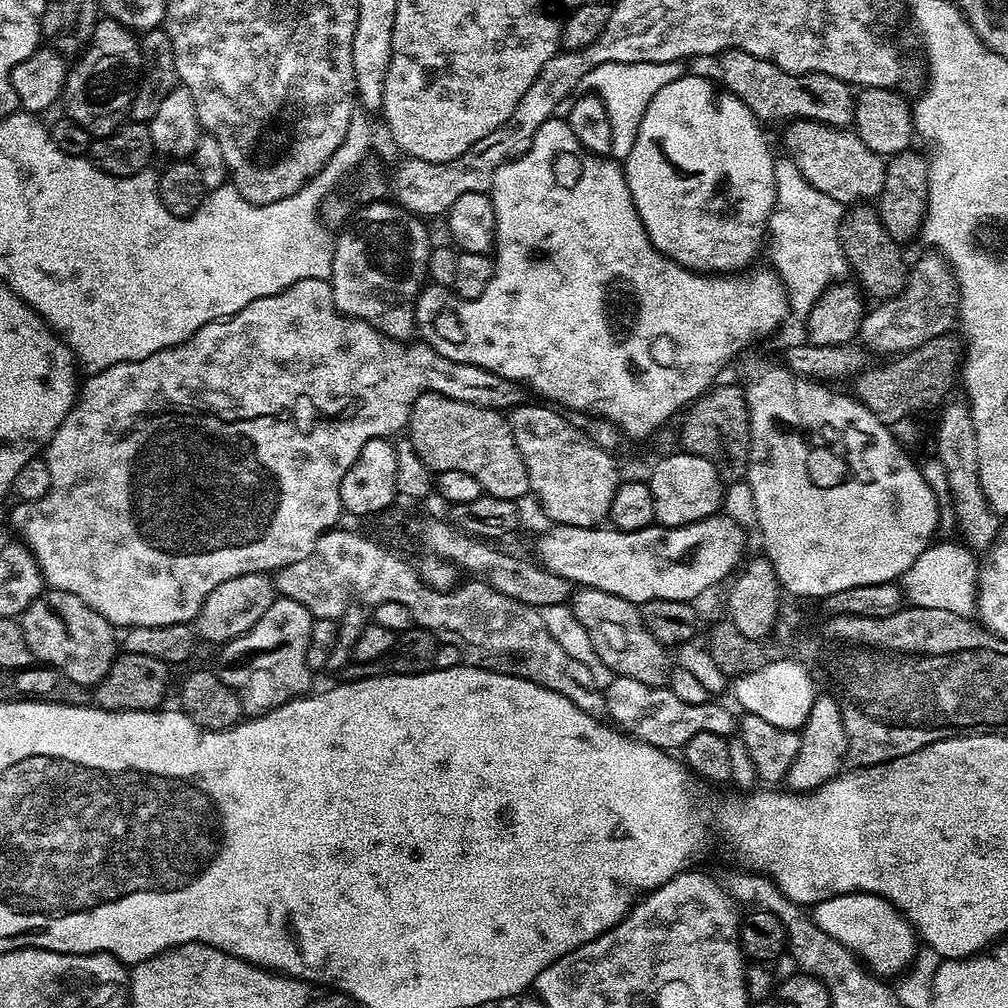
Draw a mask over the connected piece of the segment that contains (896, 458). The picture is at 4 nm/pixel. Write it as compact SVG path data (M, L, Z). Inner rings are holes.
M756 360L748 368L748 377L742 380L744 401L748 407L750 438L752 445L748 451L748 475L746 485L752 491L752 504L756 507L756 520L760 523L760 536L764 539L763 555L774 566L780 579L781 589L796 596L817 596L823 598L838 594L838 590L850 590L854 586L874 586L899 581L910 569L914 560L933 543L932 535L940 524L940 504L936 492L928 485L920 468L899 448L897 437L889 425L882 423L855 395L843 396L835 392L835 387L822 382L813 382L802 376L795 376L783 363L771 364L768 360Z

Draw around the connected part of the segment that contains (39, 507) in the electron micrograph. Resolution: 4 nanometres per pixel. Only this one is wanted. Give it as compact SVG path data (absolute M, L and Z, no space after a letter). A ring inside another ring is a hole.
M306 278L281 292L258 298L227 320L215 320L202 326L189 340L178 346L158 350L158 354L150 354L150 358L142 358L138 362L115 364L101 372L91 373L87 379L85 384L83 381L79 385L70 414L66 414L62 426L58 426L52 441L48 443L46 459L50 490L41 500L17 503L17 508L12 512L11 527L24 547L32 553L32 559L40 567L49 589L82 598L86 606L93 608L103 620L110 621L117 629L122 628L120 630L191 625L198 610L202 610L202 602L206 602L206 594L222 586L222 582L255 572L276 574L280 568L306 558L306 554L314 550L320 535L337 527L339 520L336 519L342 516L342 478L346 478L346 470L350 470L358 454L362 454L362 446L371 440L395 437L395 432L403 433L408 427L414 402L422 394L433 392L470 406L497 410L511 410L526 400L525 385L517 380L502 378L502 374L494 374L482 366L454 362L423 342L392 340L374 326L352 316L344 316L334 306L331 283L318 278Z

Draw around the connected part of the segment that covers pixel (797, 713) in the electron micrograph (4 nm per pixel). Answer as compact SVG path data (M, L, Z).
M769 659L758 670L735 677L730 684L730 696L741 704L744 712L758 714L758 718L766 718L766 722L779 728L800 730L818 695L818 688L812 685L813 673L809 672L796 660Z

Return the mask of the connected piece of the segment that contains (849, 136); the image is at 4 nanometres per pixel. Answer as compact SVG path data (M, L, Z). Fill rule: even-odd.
M793 120L784 132L784 148L798 166L802 178L814 190L830 194L839 204L859 205L877 199L886 182L886 160L862 142L855 131L832 128L813 120Z

